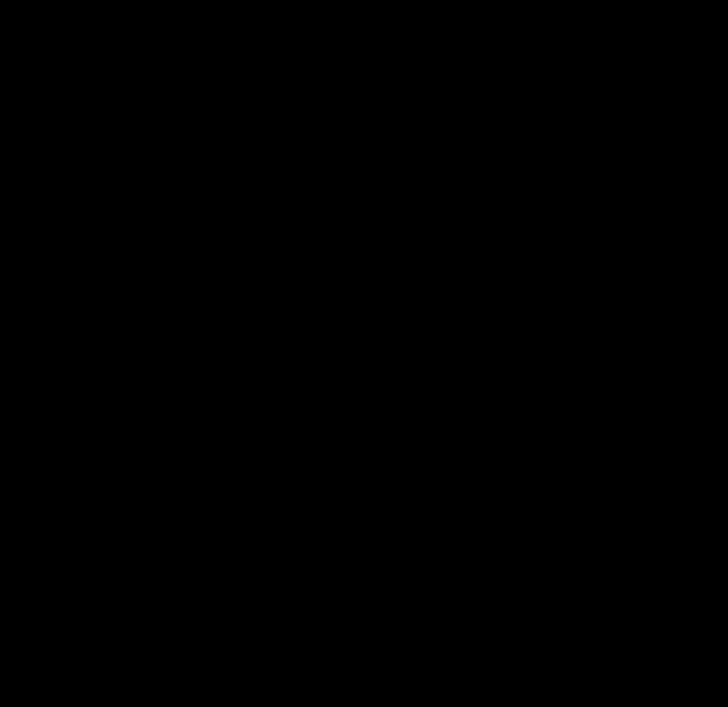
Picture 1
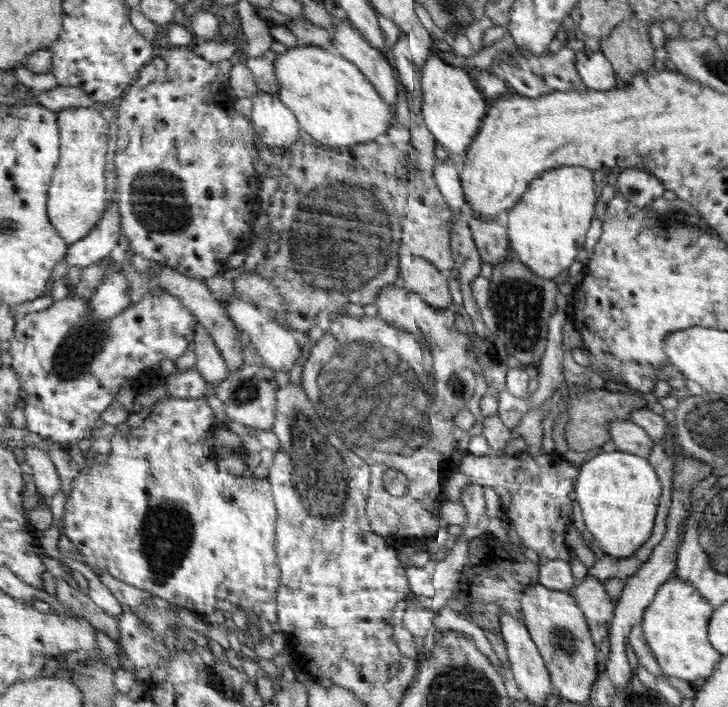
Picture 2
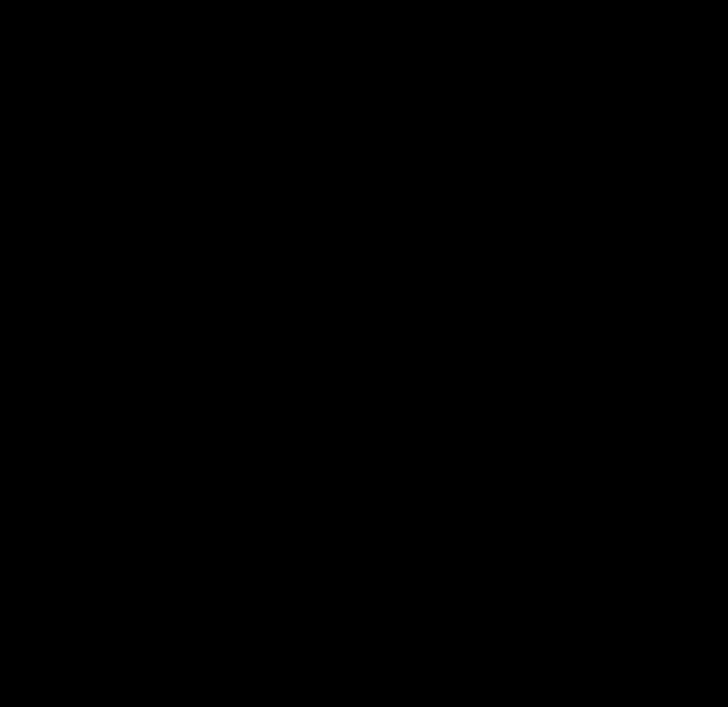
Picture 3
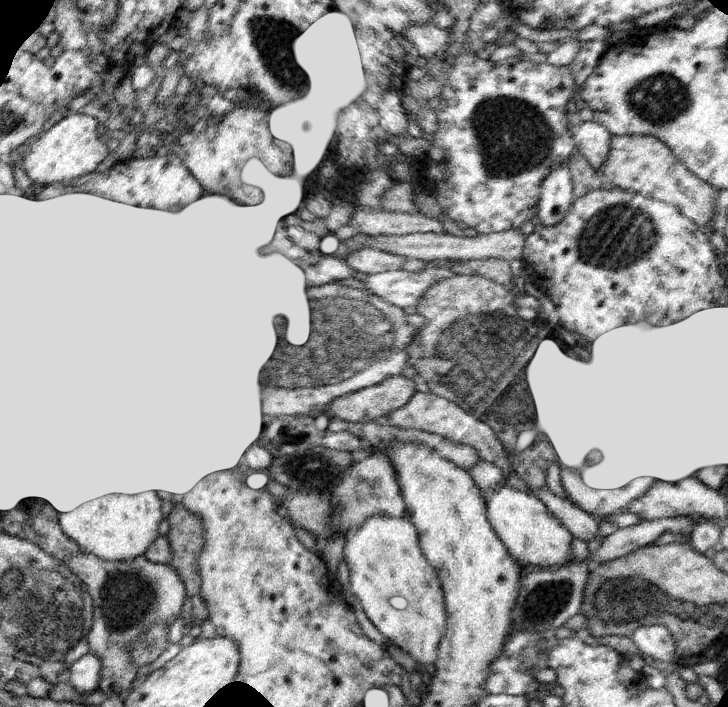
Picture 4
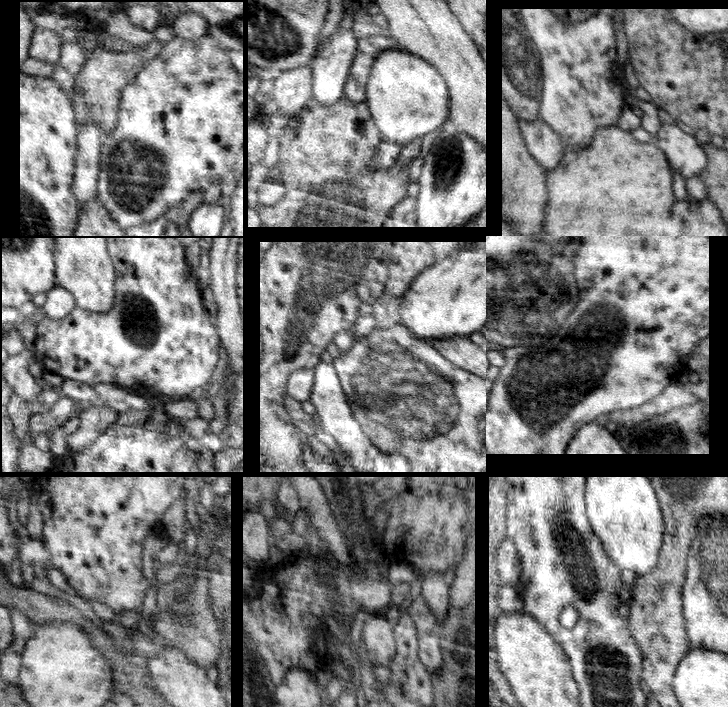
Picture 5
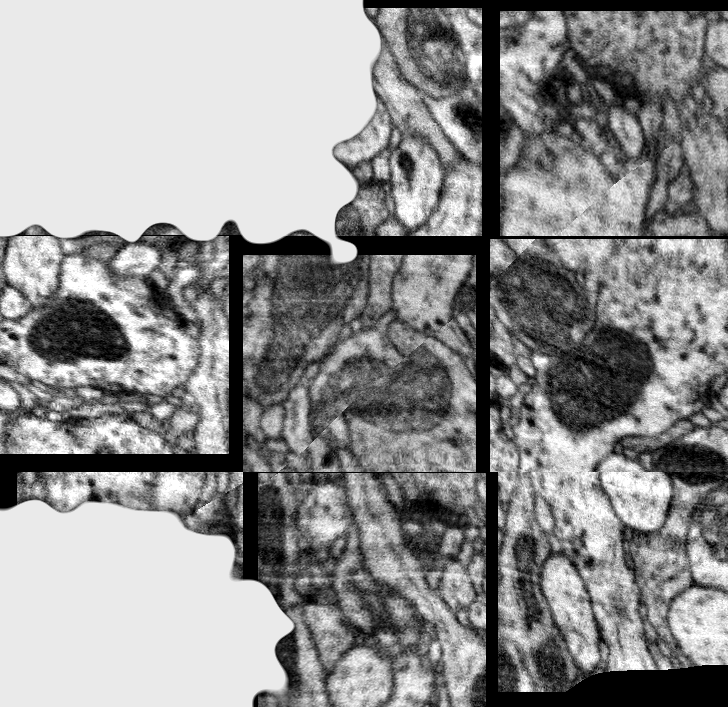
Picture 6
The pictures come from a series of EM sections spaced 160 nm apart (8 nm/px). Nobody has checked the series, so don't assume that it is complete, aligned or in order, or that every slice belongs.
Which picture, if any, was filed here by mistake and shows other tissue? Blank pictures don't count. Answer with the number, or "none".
none

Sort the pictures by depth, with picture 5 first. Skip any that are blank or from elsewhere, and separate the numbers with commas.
5, 6, 4, 2

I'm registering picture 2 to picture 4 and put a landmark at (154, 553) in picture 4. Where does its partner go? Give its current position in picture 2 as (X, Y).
(640, 449)

